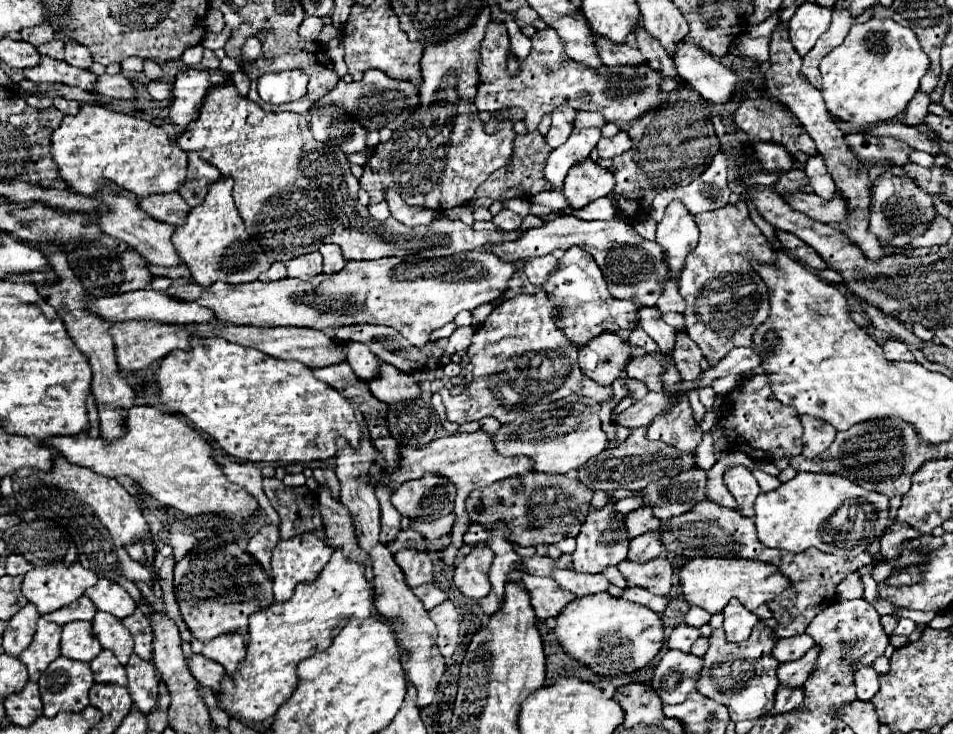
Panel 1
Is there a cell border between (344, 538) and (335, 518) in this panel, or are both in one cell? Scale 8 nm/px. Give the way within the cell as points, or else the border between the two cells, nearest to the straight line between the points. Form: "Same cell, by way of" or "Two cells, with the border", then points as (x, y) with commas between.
Same cell, by way of (346, 529)

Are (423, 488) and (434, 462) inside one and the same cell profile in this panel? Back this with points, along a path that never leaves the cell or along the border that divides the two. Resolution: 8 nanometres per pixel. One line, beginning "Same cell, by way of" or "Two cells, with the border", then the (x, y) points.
Two cells, with the border (392, 491), (399, 489), (409, 480), (422, 478), (425, 474), (442, 476), (444, 479), (452, 482), (456, 488), (454, 513)

